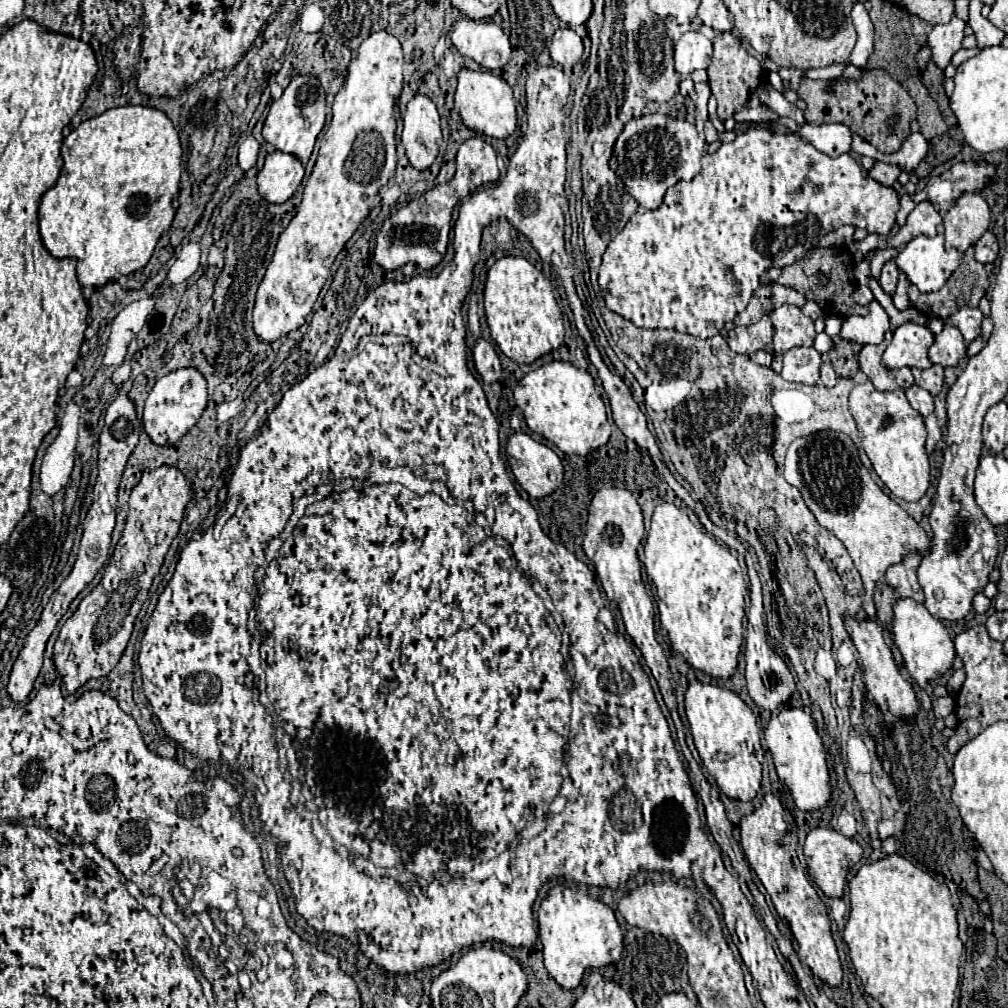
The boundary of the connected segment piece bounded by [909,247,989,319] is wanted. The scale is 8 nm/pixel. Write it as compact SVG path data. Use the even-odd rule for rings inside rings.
M969 247L965 251L959 269L951 275L951 279L947 279L947 283L937 293L919 293L919 289L915 285L909 285L911 305L917 307L917 309L921 309L921 313L925 313L929 317L941 317L941 319L947 319L949 315L953 315L961 307L977 307L979 301L981 301L981 297L989 289L989 275L985 271L985 265L975 261L973 253L975 253L973 247Z

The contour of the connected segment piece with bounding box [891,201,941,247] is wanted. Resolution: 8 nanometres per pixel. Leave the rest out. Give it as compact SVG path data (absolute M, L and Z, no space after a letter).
M929 201L917 203L915 209L909 213L907 223L897 231L897 235L893 235L891 247L905 247L917 235L935 237L939 225L941 225L941 215L935 211L931 203Z

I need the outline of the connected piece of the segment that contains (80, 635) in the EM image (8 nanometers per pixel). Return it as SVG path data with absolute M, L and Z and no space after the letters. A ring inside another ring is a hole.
M159 467L145 473L129 497L125 529L105 567L101 583L83 597L77 611L61 627L53 645L53 665L69 695L89 679L109 675L125 651L135 617L147 599L153 577L159 573L167 549L179 533L185 505L191 501L191 483L175 467Z

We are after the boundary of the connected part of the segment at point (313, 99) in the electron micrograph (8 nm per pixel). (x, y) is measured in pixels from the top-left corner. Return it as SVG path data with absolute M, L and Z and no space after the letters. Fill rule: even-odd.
M297 75L291 79L289 87L283 91L281 99L271 103L269 115L263 123L263 139L271 143L277 151L295 155L303 165L309 161L317 135L325 125L325 89L313 75Z

